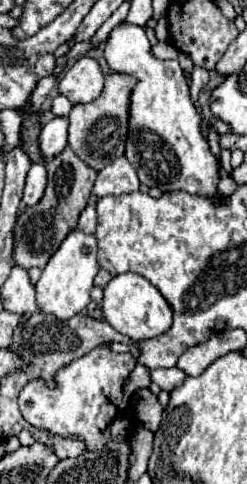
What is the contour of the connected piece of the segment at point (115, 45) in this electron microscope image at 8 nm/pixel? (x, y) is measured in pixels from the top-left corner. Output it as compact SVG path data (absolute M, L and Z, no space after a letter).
M125 22L109 34L107 44L105 44L105 60L111 66L111 70L133 74L139 80L139 84L135 86L131 94L131 128L127 136L125 156L127 160L131 160L131 166L137 170L139 180L147 186L159 186L163 192L185 190L185 192L213 198L219 202L221 198L217 196L217 190L215 190L219 182L219 174L217 174L219 162L211 156L209 144L205 142L201 134L201 126L199 126L201 120L189 98L189 86L183 78L183 70L177 60L169 60L169 62L157 60L155 56L151 56L149 48L151 44L145 36L145 30L141 26L131 26Z

